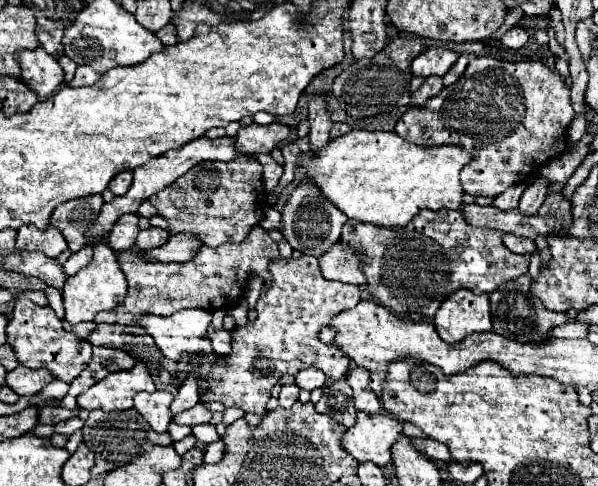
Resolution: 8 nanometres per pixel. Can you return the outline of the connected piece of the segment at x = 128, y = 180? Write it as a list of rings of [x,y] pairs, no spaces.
[[[120,172],[112,182],[110,182],[110,190],[114,192],[114,196],[124,196],[128,192],[128,188],[132,186],[132,172]]]

